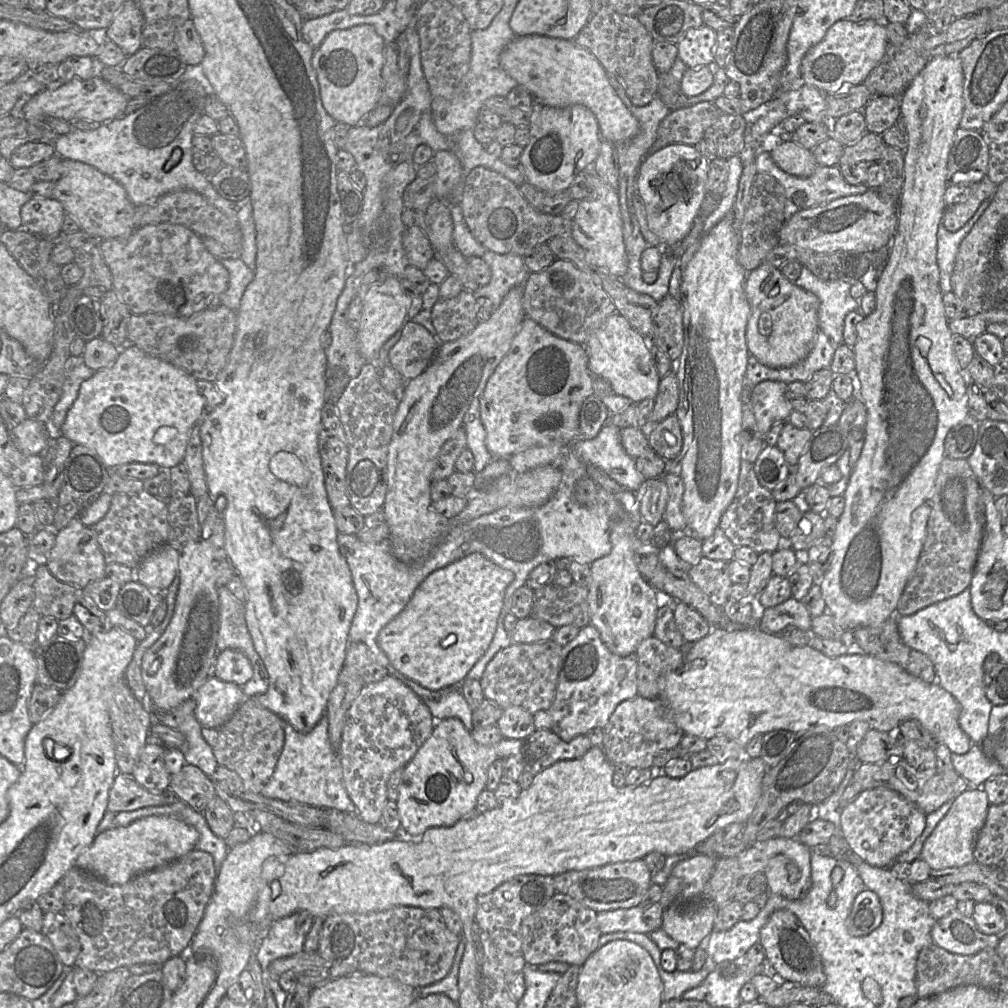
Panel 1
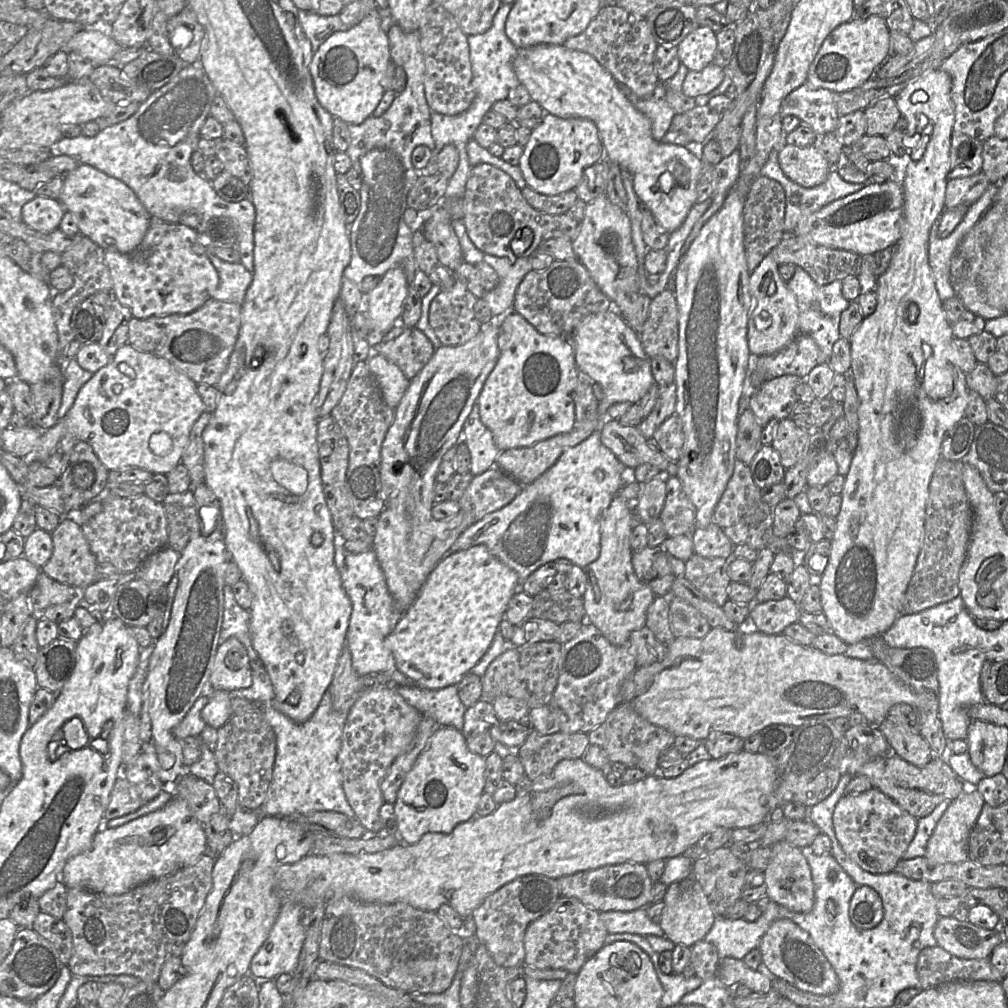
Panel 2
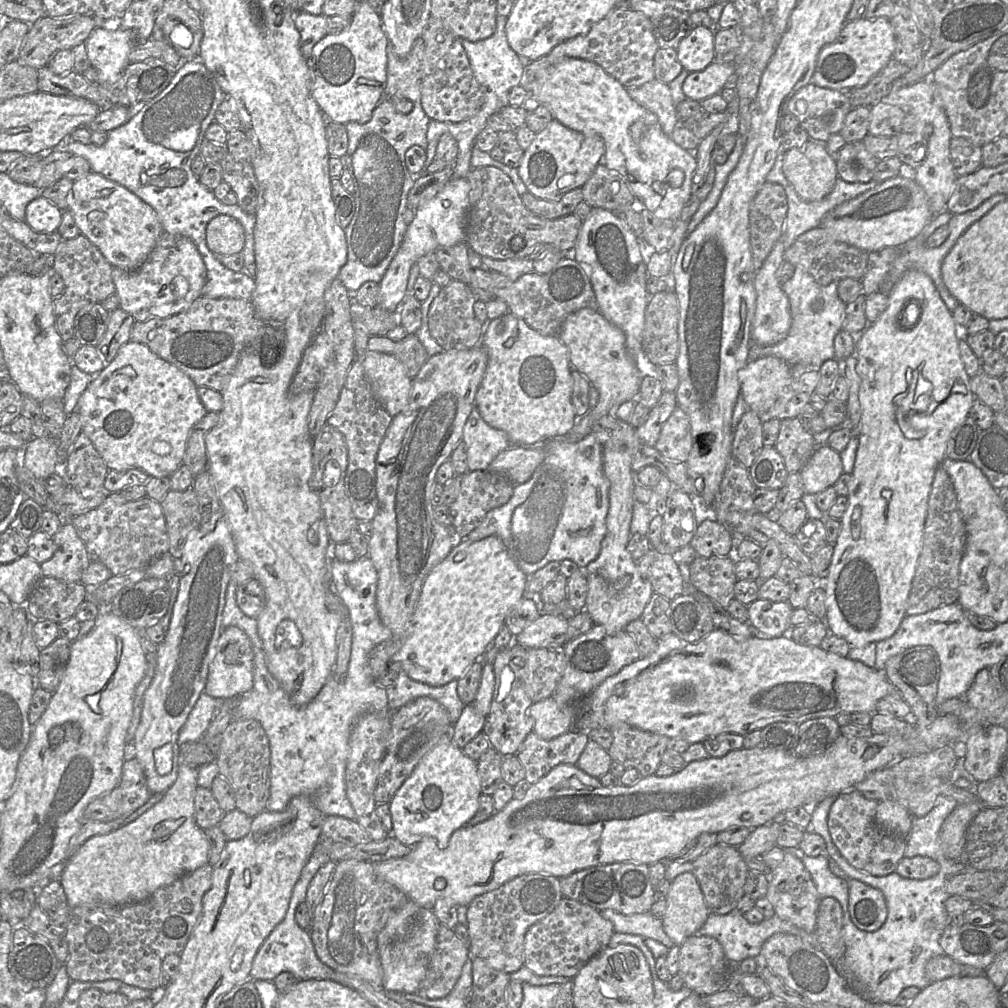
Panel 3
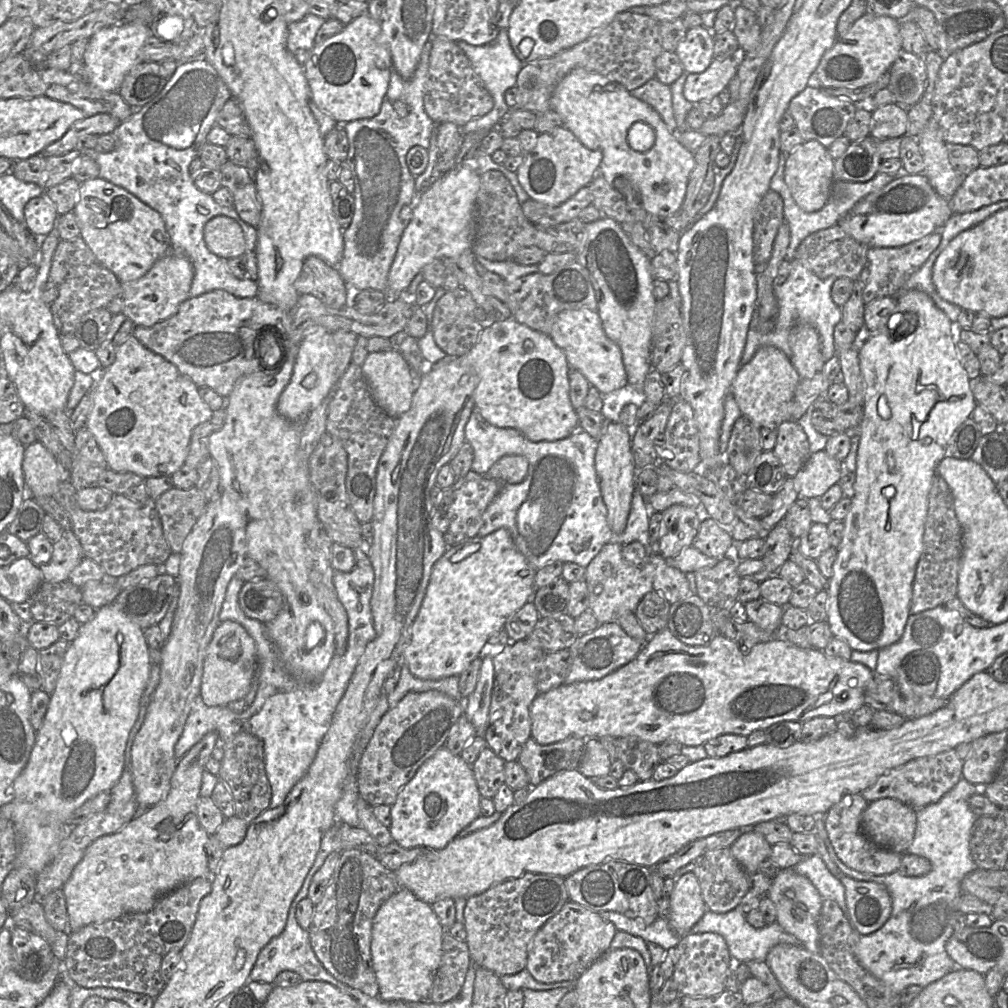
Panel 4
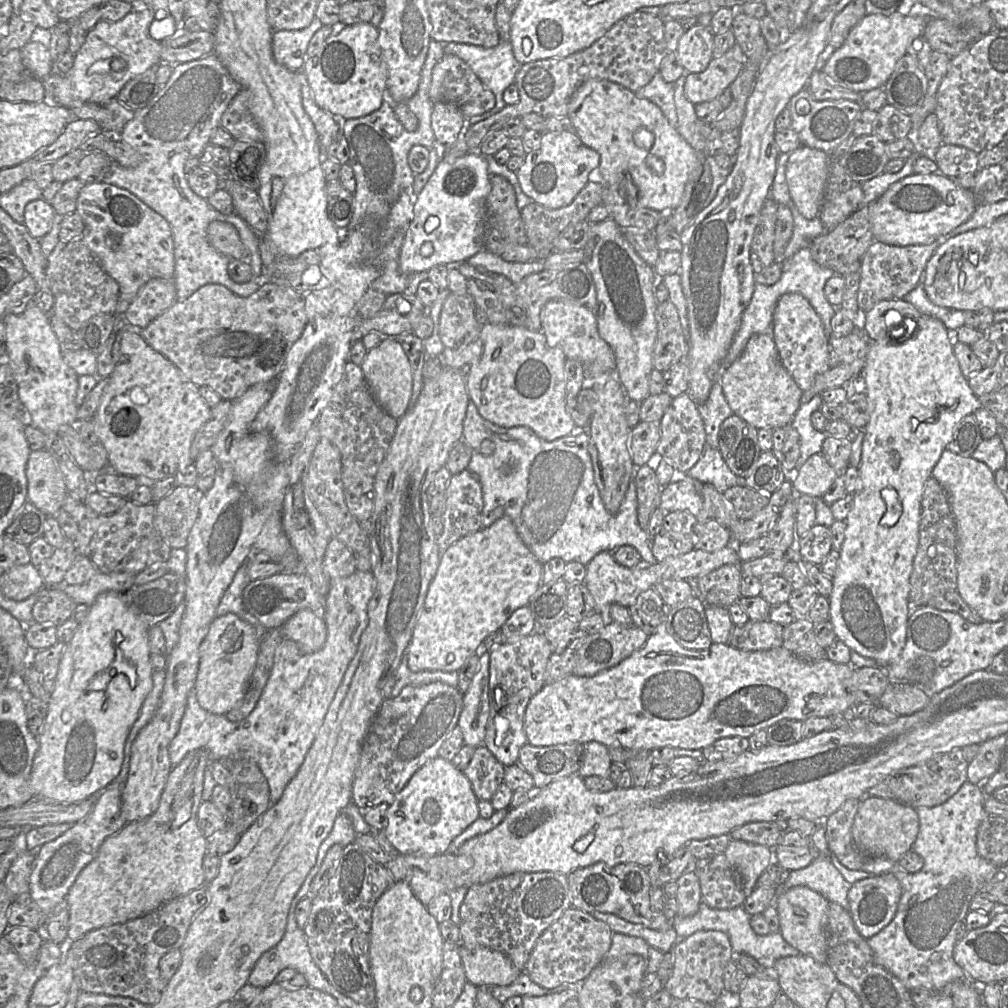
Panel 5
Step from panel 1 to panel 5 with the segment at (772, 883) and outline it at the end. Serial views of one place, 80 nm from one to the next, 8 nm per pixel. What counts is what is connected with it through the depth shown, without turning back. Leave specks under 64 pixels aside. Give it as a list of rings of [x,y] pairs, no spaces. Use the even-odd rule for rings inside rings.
[[[795,886],[779,891],[775,898],[775,908],[783,939],[797,949],[799,954],[809,956],[819,963],[827,963],[828,900],[806,886]]]

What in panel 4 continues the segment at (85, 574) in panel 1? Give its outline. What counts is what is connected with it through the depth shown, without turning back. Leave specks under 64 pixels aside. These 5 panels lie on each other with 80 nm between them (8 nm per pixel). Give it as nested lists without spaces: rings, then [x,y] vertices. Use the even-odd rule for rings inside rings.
[[[63,530],[61,538],[53,543],[53,553],[48,563],[40,565],[43,579],[62,582],[85,557],[81,543],[72,530]]]

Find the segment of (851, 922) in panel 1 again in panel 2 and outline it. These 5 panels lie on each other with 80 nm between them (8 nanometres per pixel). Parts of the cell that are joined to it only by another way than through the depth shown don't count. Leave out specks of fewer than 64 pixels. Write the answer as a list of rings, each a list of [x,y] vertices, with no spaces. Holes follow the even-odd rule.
[[[858,885],[850,901],[849,917],[857,928],[868,930],[877,927],[884,917],[880,895],[870,886]]]

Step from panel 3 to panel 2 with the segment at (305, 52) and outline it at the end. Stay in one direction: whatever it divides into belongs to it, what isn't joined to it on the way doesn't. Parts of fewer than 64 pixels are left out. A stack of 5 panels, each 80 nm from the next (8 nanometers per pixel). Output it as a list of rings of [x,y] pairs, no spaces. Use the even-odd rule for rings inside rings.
[[[299,10],[299,22],[311,42],[313,54],[331,34],[350,29],[341,21],[339,15],[319,15]]]

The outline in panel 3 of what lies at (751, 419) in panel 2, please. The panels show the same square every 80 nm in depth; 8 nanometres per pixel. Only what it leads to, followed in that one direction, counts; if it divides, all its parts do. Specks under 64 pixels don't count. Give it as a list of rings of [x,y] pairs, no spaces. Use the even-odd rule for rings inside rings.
[[[748,409],[734,430],[732,457],[750,468],[763,448],[763,421],[754,411]]]

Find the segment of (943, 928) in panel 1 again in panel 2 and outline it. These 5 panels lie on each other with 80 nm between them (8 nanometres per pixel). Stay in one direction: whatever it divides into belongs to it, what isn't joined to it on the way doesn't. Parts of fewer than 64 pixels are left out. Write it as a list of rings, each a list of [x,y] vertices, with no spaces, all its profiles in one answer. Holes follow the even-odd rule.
[[[952,916],[950,917],[940,917],[938,922],[936,923],[934,929],[934,937],[937,941],[937,946],[940,946],[950,954],[962,958],[962,959],[984,959],[989,958],[994,948],[996,948],[999,944],[1002,943],[1003,934],[996,932],[997,926],[993,930],[981,928],[972,924],[969,921],[959,921]]]

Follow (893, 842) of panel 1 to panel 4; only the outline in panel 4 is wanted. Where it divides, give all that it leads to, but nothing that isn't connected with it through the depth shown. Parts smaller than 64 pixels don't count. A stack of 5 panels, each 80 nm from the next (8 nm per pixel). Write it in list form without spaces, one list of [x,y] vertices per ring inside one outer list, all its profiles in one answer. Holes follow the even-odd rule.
[[[862,794],[845,795],[825,814],[825,828],[837,856],[848,867],[861,873],[888,875],[898,871],[903,854],[881,848],[863,834],[861,816],[868,804]]]

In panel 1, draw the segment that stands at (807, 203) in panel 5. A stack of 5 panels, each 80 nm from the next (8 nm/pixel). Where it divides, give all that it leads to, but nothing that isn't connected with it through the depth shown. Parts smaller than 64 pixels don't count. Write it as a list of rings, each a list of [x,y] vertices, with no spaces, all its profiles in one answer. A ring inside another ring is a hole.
[[[785,141],[770,151],[775,164],[787,174],[810,177],[819,164],[812,150],[806,149],[793,141]]]

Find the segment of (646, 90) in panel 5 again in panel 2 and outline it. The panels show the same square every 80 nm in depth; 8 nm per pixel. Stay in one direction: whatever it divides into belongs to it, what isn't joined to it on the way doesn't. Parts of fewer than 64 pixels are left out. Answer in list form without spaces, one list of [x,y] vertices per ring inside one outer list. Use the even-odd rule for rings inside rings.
[[[659,81],[650,97],[640,98],[626,85],[617,83],[632,105],[650,119],[653,138],[661,141],[676,114],[666,99],[667,85]]]

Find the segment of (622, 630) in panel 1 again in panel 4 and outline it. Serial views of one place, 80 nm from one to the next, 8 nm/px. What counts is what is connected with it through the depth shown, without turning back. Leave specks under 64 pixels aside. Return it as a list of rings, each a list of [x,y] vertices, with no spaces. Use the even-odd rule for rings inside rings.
[[[610,421],[605,433],[598,440],[595,454],[595,470],[603,501],[607,508],[607,522],[615,533],[623,532],[626,527],[635,490],[638,469],[632,453],[631,439],[631,428],[626,427],[620,421]],[[616,543],[605,544],[600,552],[585,568],[585,581],[589,591],[589,609],[600,624],[617,622],[622,612],[634,612],[641,599],[653,590],[649,572],[641,566],[628,563],[622,556],[622,546]]]

